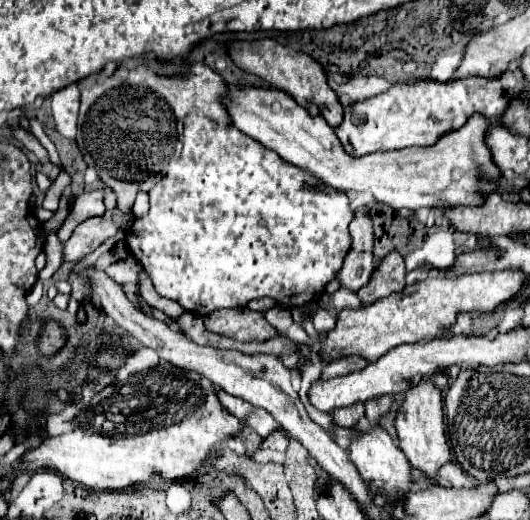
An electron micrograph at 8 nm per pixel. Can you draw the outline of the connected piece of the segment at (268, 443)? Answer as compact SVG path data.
M280 429L280 431L274 431L274 433L270 433L262 443L260 443L260 447L258 449L272 449L272 451L286 451L286 447L288 447L288 433L284 431L284 429Z

